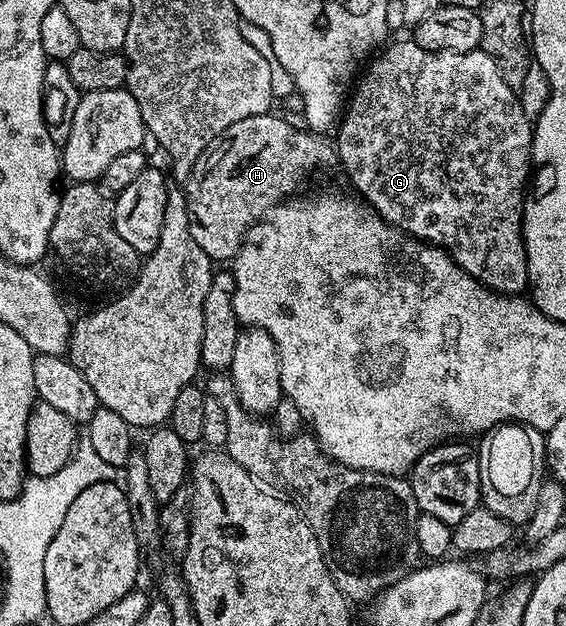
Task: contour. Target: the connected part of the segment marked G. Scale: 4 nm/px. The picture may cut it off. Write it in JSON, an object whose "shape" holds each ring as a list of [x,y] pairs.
{"shape":[[[412,41],[391,43],[368,64],[370,67],[369,72],[367,72],[368,67],[364,72],[365,80],[362,83],[360,80],[356,84],[348,100],[347,110],[335,132],[335,155],[339,160],[339,167],[341,163],[346,177],[353,182],[352,190],[393,227],[406,231],[413,239],[421,239],[434,247],[444,247],[458,267],[462,267],[471,277],[475,277],[484,287],[497,292],[498,295],[520,296],[529,286],[525,238],[521,236],[521,212],[525,209],[527,184],[531,179],[533,158],[531,117],[523,109],[518,92],[503,81],[495,60],[483,50],[478,49],[467,53],[428,51]]]}

